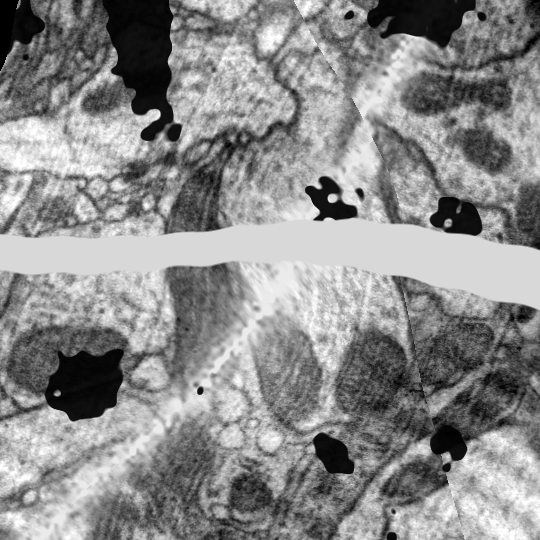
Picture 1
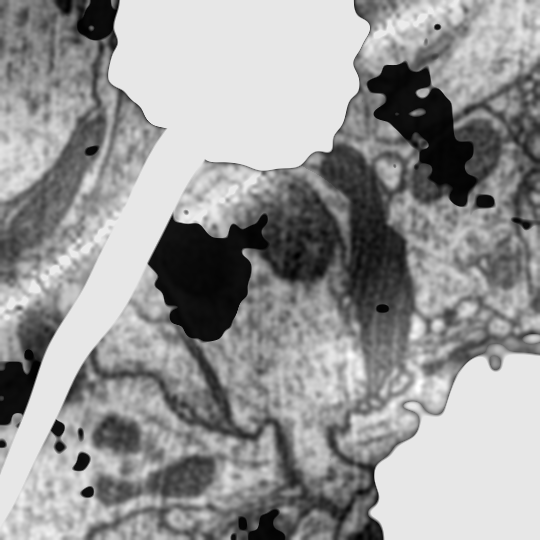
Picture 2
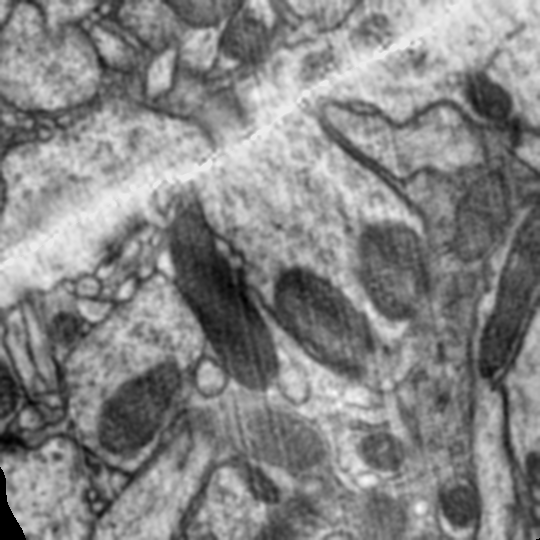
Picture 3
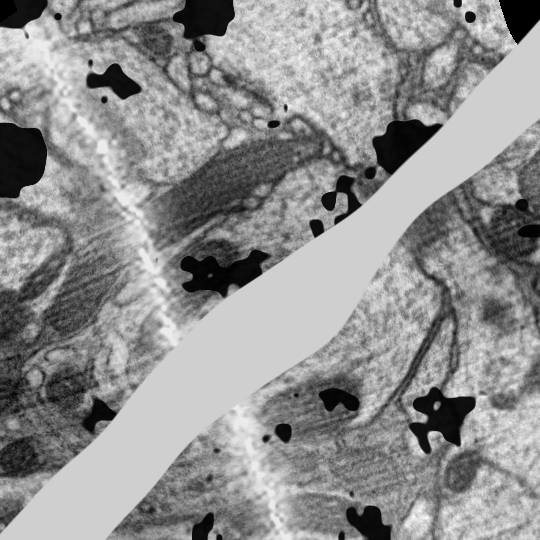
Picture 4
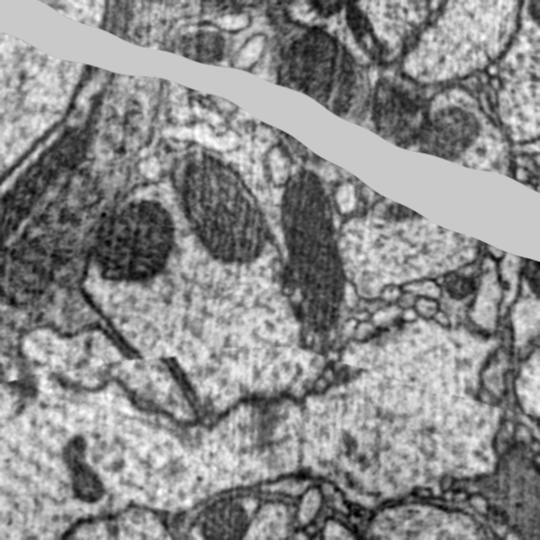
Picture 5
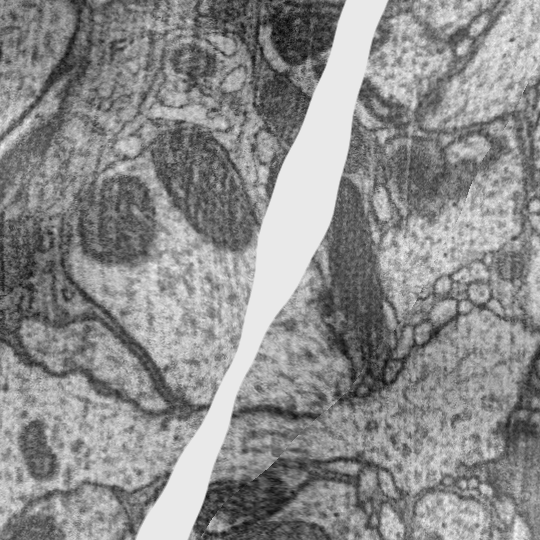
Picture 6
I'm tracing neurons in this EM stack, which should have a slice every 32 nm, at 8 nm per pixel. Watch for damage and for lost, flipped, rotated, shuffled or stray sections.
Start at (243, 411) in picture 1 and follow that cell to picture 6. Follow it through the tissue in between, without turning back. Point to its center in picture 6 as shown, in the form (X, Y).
(266, 145)

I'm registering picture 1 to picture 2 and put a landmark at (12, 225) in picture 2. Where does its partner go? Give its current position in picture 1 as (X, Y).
(511, 399)

